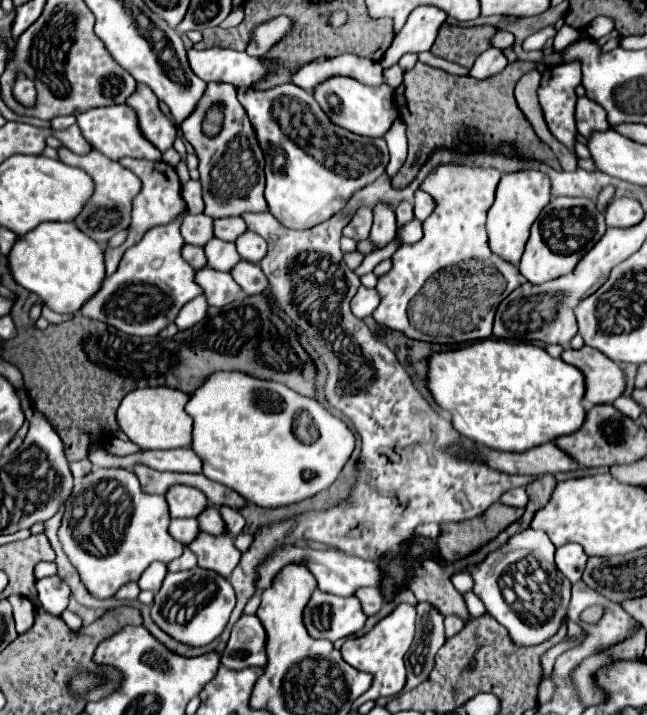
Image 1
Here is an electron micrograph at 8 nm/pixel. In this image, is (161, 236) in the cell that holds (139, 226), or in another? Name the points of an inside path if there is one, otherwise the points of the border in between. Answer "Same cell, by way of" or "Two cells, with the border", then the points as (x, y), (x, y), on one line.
Two cells, with the border (129, 248), (137, 245), (151, 228), (170, 224), (181, 214), (184, 214)

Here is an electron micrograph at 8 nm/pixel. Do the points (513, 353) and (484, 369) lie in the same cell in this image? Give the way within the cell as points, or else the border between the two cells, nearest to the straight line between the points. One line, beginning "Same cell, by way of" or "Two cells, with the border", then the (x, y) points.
Same cell, by way of (491, 352)

